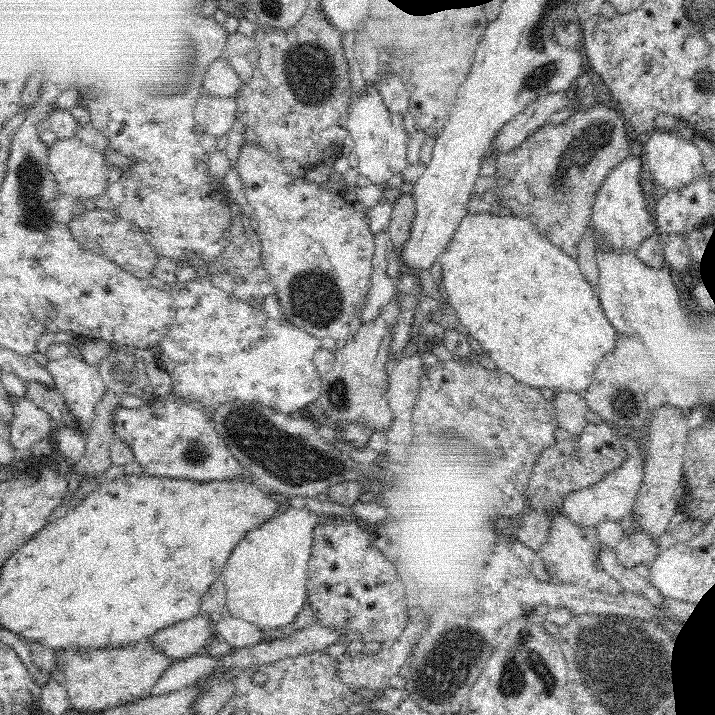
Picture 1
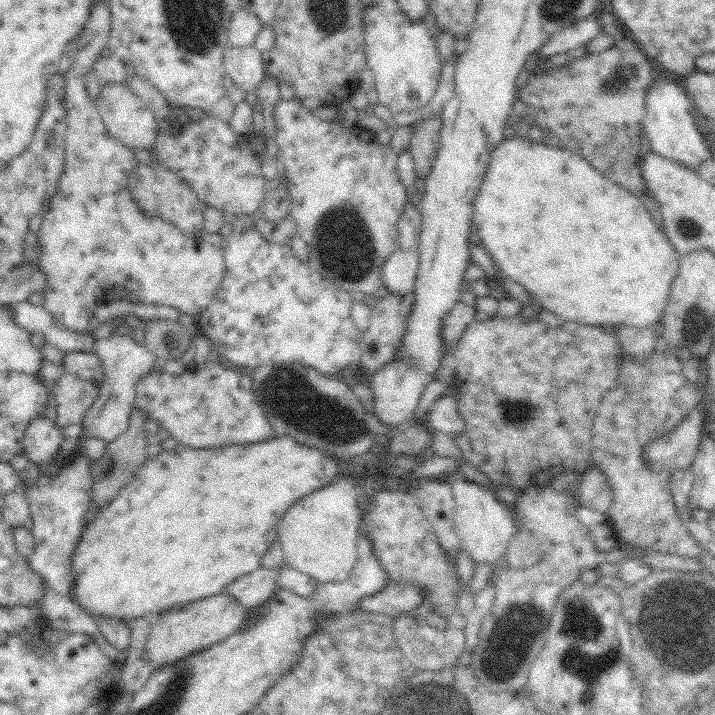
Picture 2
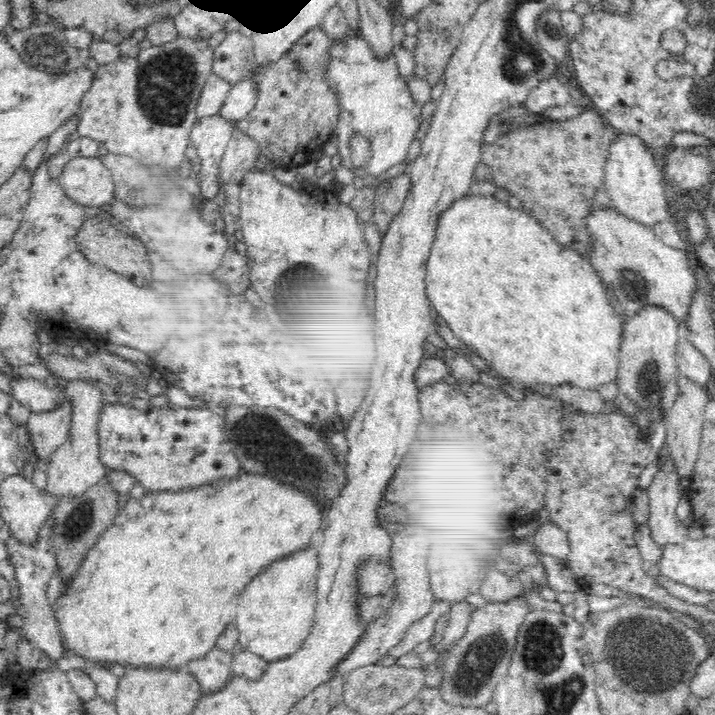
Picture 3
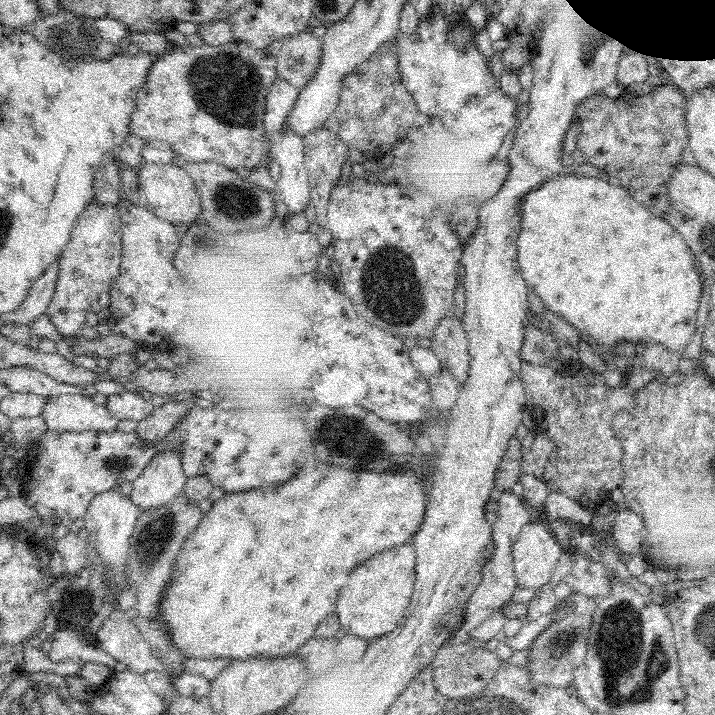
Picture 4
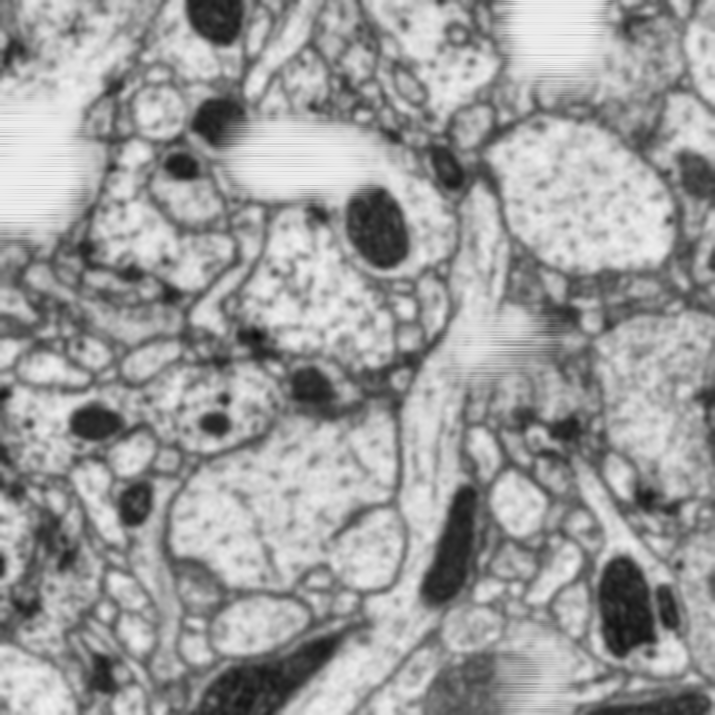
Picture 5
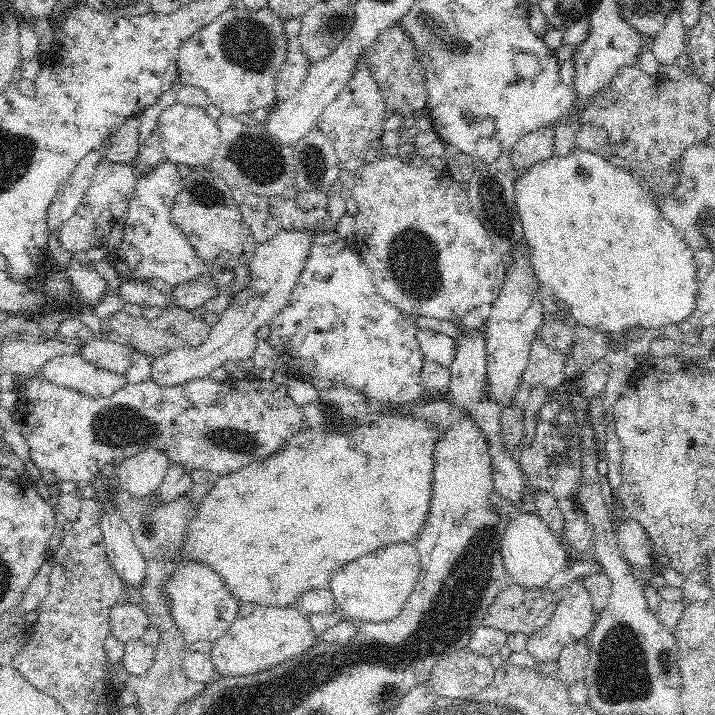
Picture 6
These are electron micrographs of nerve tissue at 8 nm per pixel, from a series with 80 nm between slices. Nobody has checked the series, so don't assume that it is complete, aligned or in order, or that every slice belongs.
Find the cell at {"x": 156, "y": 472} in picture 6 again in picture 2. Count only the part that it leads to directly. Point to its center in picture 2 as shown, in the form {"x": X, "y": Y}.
{"x": 126, "y": 361}

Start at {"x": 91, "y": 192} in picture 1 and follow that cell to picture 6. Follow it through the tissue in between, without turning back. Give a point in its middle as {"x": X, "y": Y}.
{"x": 190, "y": 136}

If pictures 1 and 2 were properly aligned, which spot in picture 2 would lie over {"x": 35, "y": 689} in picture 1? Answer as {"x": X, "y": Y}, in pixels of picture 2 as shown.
{"x": 114, "y": 674}

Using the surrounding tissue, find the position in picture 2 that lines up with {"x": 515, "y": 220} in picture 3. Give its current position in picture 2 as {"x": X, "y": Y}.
{"x": 563, "y": 157}

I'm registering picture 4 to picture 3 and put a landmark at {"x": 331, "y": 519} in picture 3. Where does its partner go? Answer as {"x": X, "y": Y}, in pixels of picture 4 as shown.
{"x": 428, "y": 511}

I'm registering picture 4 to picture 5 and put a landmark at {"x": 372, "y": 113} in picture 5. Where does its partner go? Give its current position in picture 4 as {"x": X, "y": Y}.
{"x": 397, "y": 171}

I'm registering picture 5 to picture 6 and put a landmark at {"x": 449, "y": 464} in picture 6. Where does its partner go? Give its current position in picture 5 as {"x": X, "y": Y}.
{"x": 421, "y": 427}

